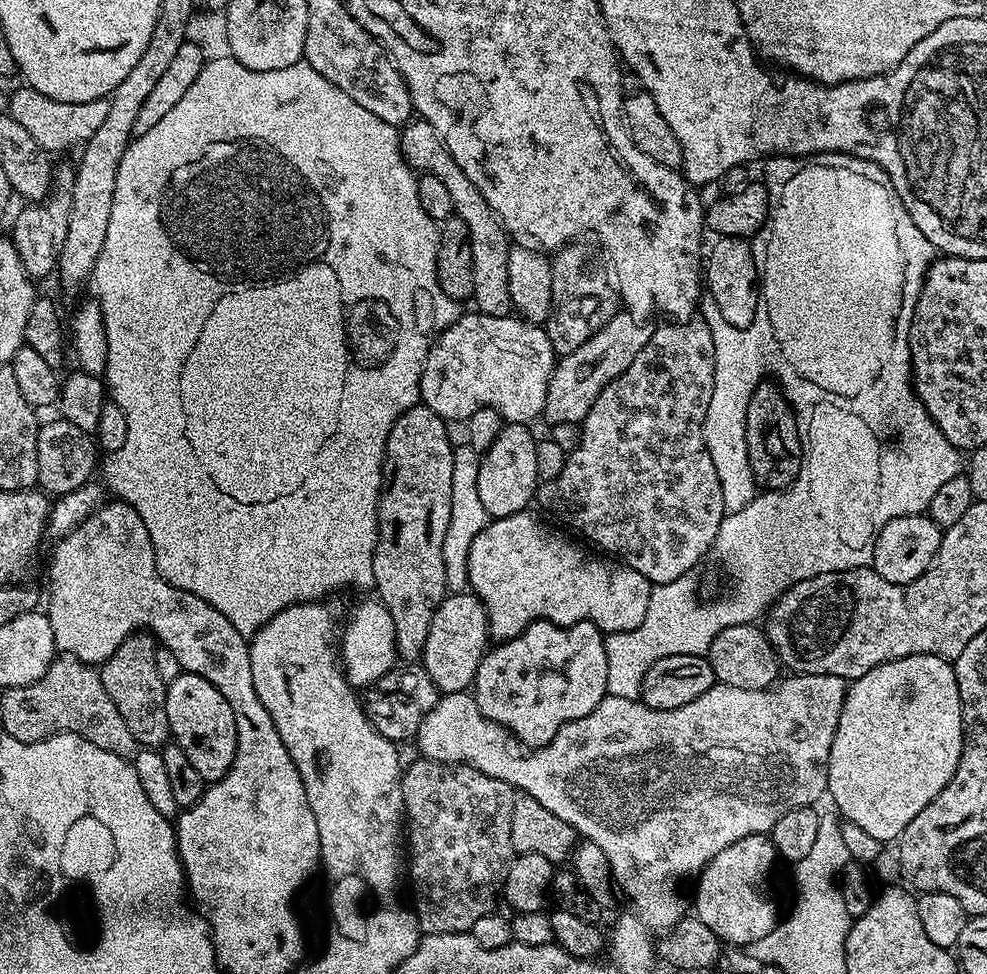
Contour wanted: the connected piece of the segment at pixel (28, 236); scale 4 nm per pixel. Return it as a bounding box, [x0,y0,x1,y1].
[10,167,76,278]

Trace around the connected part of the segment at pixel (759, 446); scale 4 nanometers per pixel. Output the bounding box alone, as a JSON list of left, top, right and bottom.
[744,382,804,490]

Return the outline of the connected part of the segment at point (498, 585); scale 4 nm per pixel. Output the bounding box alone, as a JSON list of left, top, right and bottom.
[468,510,654,642]

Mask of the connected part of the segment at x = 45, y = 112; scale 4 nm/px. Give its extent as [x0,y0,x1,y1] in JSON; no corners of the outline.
[6,86,110,154]

